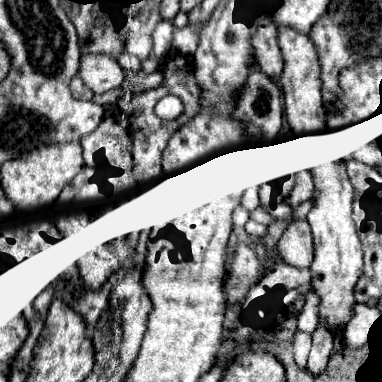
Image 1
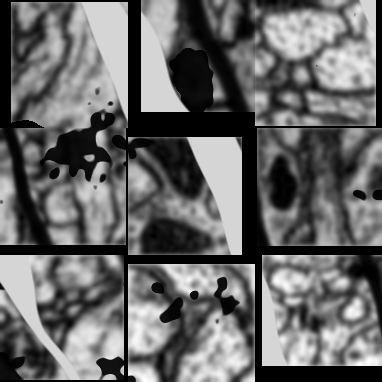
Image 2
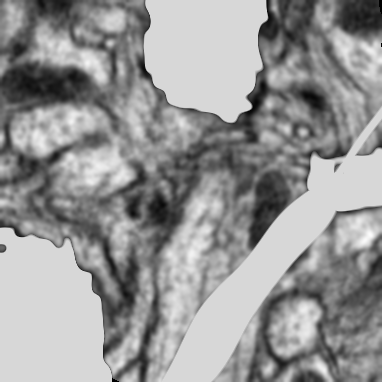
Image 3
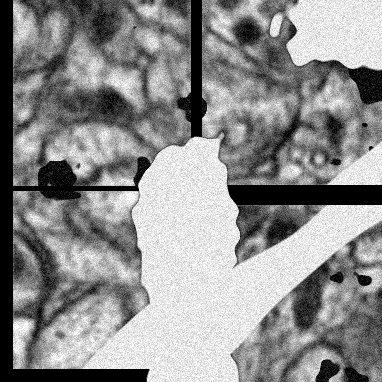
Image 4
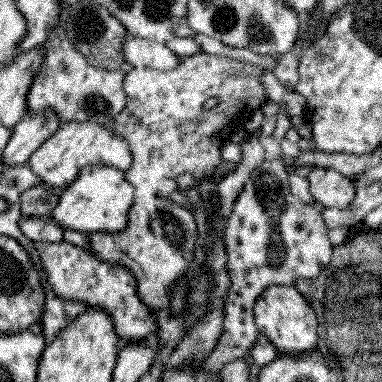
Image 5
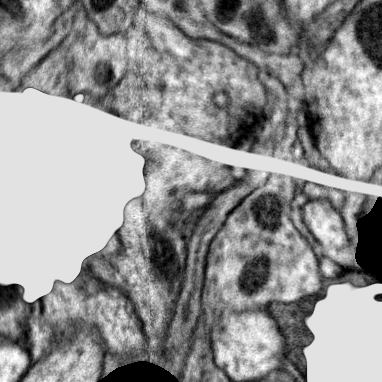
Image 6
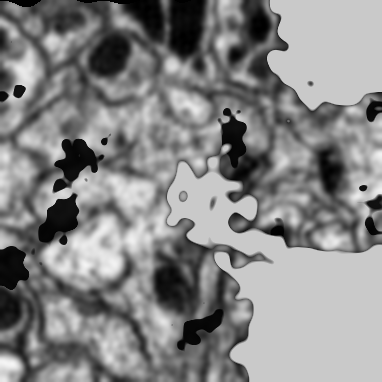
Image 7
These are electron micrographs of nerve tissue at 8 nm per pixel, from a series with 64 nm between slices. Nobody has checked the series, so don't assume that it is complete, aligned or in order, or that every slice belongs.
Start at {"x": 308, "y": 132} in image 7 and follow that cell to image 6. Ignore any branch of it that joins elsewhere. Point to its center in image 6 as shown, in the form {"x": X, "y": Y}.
{"x": 285, "y": 68}

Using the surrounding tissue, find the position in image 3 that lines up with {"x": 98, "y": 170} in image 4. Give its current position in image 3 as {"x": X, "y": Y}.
{"x": 62, "y": 152}

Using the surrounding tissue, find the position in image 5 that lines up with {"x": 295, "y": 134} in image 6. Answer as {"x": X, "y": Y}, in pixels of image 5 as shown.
{"x": 288, "y": 123}

